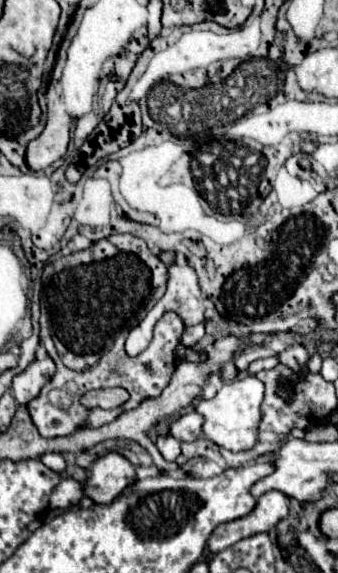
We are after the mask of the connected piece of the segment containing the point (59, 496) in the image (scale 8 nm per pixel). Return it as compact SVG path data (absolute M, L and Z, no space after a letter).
M61 479L61 483L53 489L49 507L51 509L69 509L73 505L79 505L79 501L85 497L85 485L75 479Z

